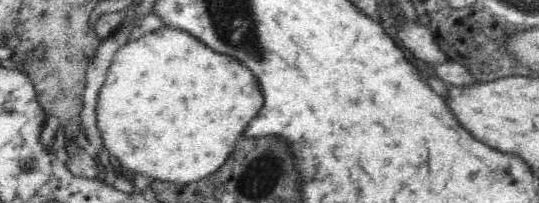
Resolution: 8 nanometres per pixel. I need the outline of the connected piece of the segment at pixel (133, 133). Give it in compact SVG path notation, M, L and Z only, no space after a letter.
M166 26L148 32L136 40L128 41L126 46L117 50L116 57L112 60L110 69L108 70L106 80L102 85L97 100L97 125L101 132L103 147L108 150L109 154L116 156L123 166L123 172L131 178L132 174L146 174L153 180L160 182L174 182L180 184L191 184L198 182L202 178L214 174L214 170L220 170L220 166L226 162L229 154L234 150L236 138L242 136L242 132L246 130L248 122L254 118L254 114L258 114L258 110L264 104L264 97L254 74L250 74L248 67L242 66L238 60L228 58L224 54L218 54L210 48L206 48L204 44L200 44L197 38L194 38L189 32L180 29L171 29Z

